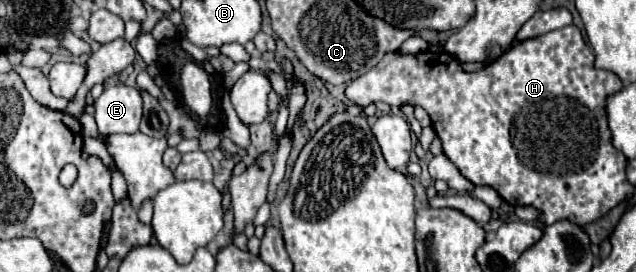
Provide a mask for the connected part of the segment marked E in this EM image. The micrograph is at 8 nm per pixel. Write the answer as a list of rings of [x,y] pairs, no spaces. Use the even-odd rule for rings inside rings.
[[[112,85],[94,103],[96,123],[102,135],[136,133],[142,117],[142,95],[136,87]]]

